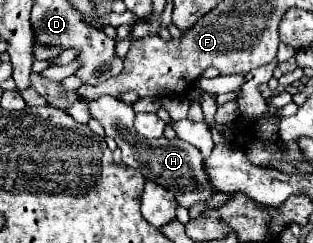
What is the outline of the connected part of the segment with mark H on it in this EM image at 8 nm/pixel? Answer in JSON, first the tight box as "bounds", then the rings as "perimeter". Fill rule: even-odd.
{"bounds":[86,96,214,208],"perimeter":[[[100,96],[96,100],[86,100],[86,104],[88,104],[90,116],[96,118],[104,126],[106,136],[116,140],[118,148],[122,150],[124,166],[130,166],[130,168],[142,172],[144,178],[172,190],[176,194],[176,200],[180,206],[190,208],[198,202],[210,200],[210,196],[214,192],[212,192],[212,188],[208,188],[208,178],[204,176],[204,158],[198,148],[190,146],[188,142],[184,142],[180,138],[148,140],[148,138],[136,134],[134,126],[132,126],[132,106],[120,102],[114,96]]]}

